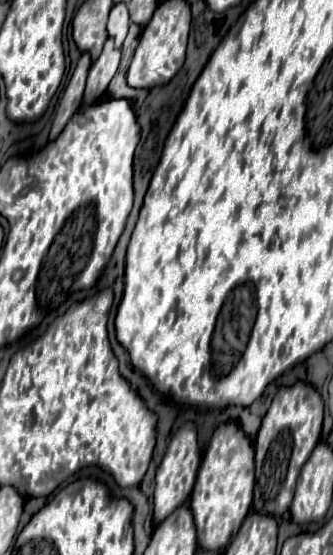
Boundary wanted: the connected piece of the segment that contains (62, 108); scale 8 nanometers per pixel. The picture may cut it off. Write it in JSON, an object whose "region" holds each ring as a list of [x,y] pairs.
{"region":[[[83,53],[79,63],[77,63],[77,69],[69,81],[69,85],[65,87],[63,91],[63,97],[57,105],[57,113],[55,113],[55,119],[53,119],[53,127],[51,127],[51,133],[49,133],[49,139],[57,139],[59,133],[65,129],[67,121],[75,115],[75,111],[81,107],[83,103],[83,91],[85,91],[85,81],[87,81],[87,71],[91,67],[91,59],[89,59],[89,53]]]}

